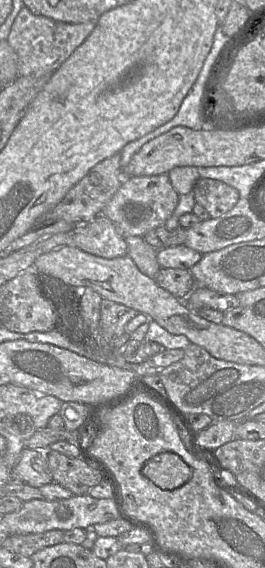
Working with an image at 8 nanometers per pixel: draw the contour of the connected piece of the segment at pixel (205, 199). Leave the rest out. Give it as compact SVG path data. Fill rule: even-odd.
M202 178L193 188L196 203L203 206L211 218L219 218L230 211L240 199L236 188L211 178Z

